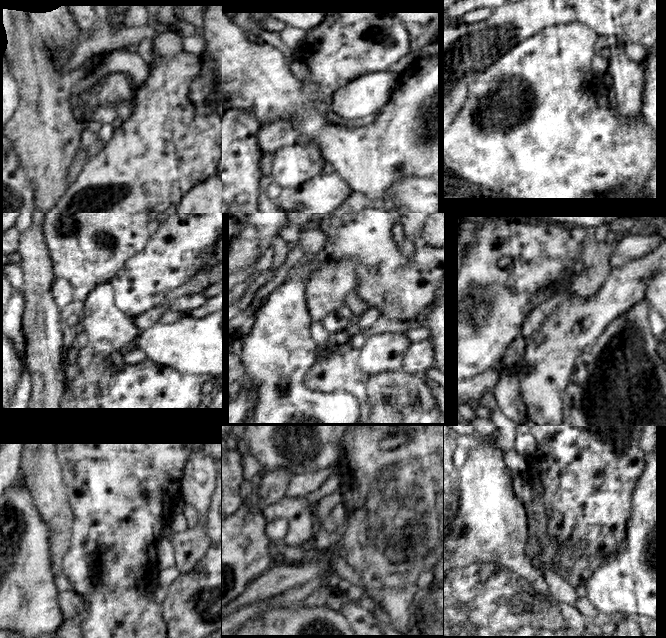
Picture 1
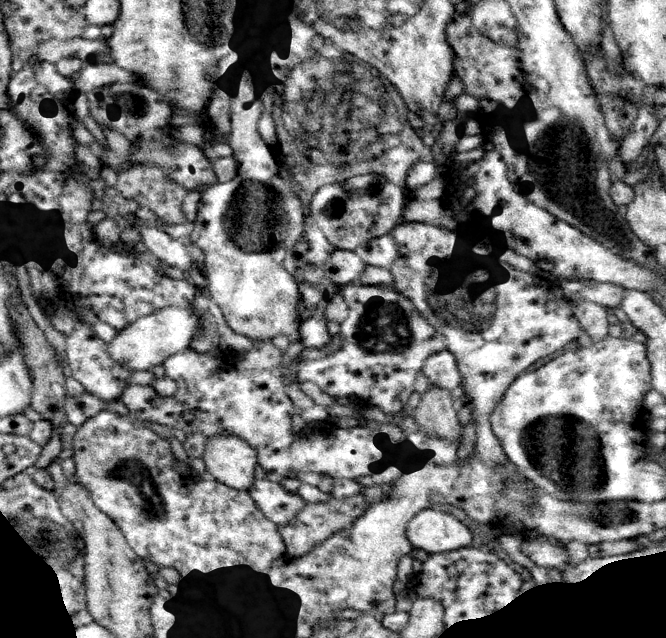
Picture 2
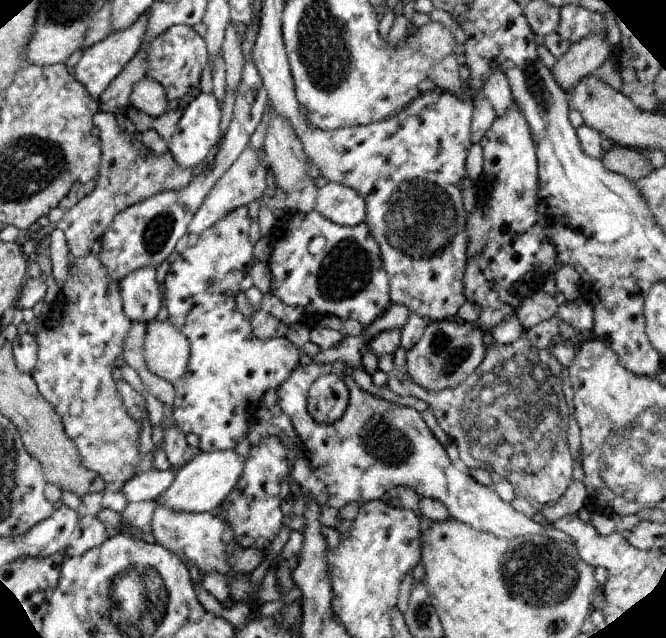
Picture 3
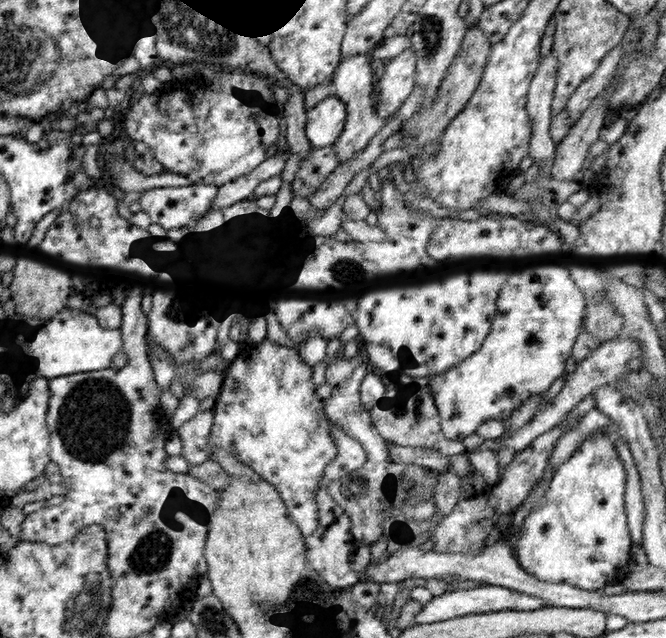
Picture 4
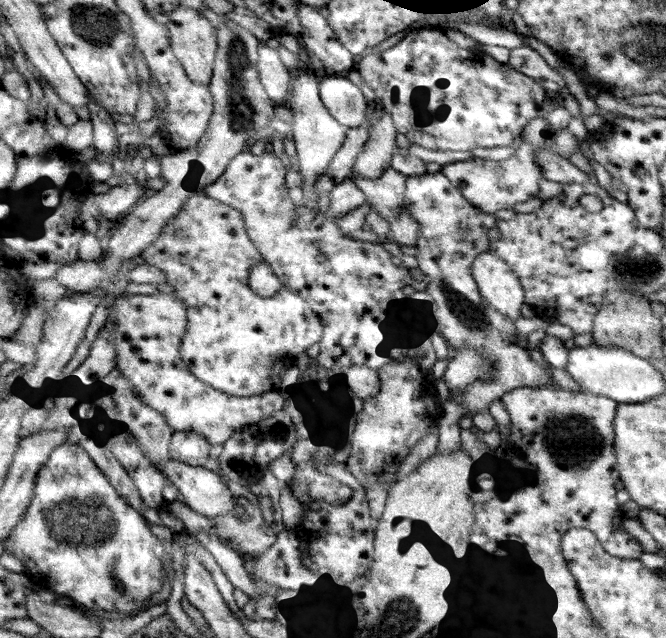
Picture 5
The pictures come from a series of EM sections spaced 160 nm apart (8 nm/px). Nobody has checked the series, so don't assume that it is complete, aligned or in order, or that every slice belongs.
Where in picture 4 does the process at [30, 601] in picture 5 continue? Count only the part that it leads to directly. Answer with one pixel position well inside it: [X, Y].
[584, 624]

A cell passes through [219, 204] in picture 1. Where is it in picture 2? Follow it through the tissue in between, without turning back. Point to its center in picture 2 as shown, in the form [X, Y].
[229, 459]

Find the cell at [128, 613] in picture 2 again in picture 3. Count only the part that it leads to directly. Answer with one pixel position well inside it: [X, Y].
[14, 392]

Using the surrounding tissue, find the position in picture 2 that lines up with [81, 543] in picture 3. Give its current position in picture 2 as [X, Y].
[12, 426]

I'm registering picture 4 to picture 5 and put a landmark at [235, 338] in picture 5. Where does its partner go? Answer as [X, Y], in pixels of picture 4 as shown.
[431, 310]

